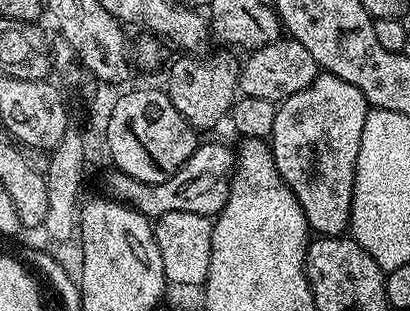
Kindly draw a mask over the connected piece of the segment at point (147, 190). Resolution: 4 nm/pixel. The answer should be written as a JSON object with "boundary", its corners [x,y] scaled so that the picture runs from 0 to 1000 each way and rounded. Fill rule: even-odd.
{"boundary":[[[498,460],[480,469],[478,489],[441,531],[405,582],[393,588],[349,588],[307,556],[263,543],[254,563],[254,588],[266,601],[271,637],[290,653],[341,678],[376,711],[395,698],[395,685],[483,685],[524,698],[551,659],[556,611],[566,592],[566,556],[576,531],[568,476],[546,460]]]}

